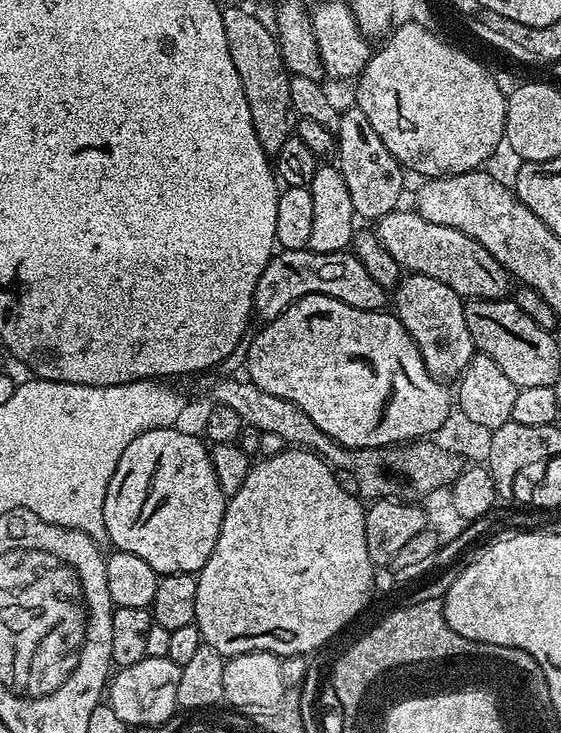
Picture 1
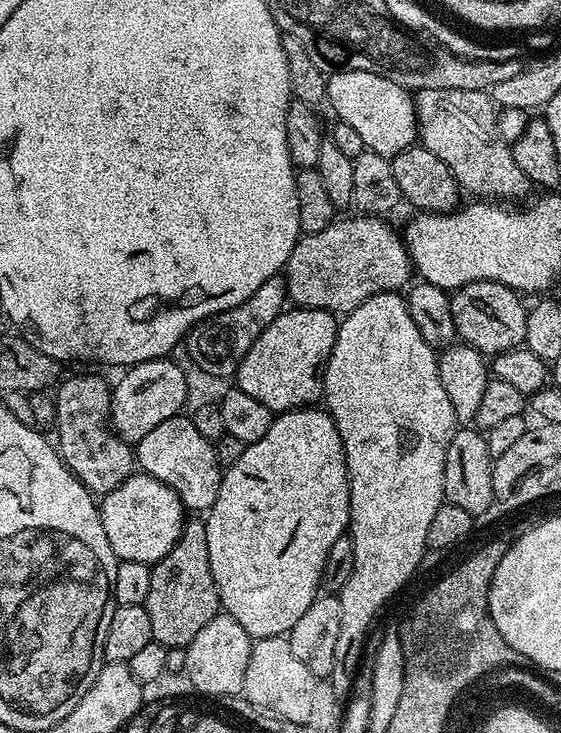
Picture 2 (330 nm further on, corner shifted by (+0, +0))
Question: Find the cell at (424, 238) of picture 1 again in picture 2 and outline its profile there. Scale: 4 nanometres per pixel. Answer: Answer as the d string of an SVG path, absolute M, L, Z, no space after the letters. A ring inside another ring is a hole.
M356 214L353 217L353 220L337 219L330 226L326 226L326 230L309 236L301 235L296 241L286 265L288 299L295 307L347 314L372 296L403 289L413 279L412 260L408 257L403 235L397 229L395 232L387 224L389 221L379 216Z

